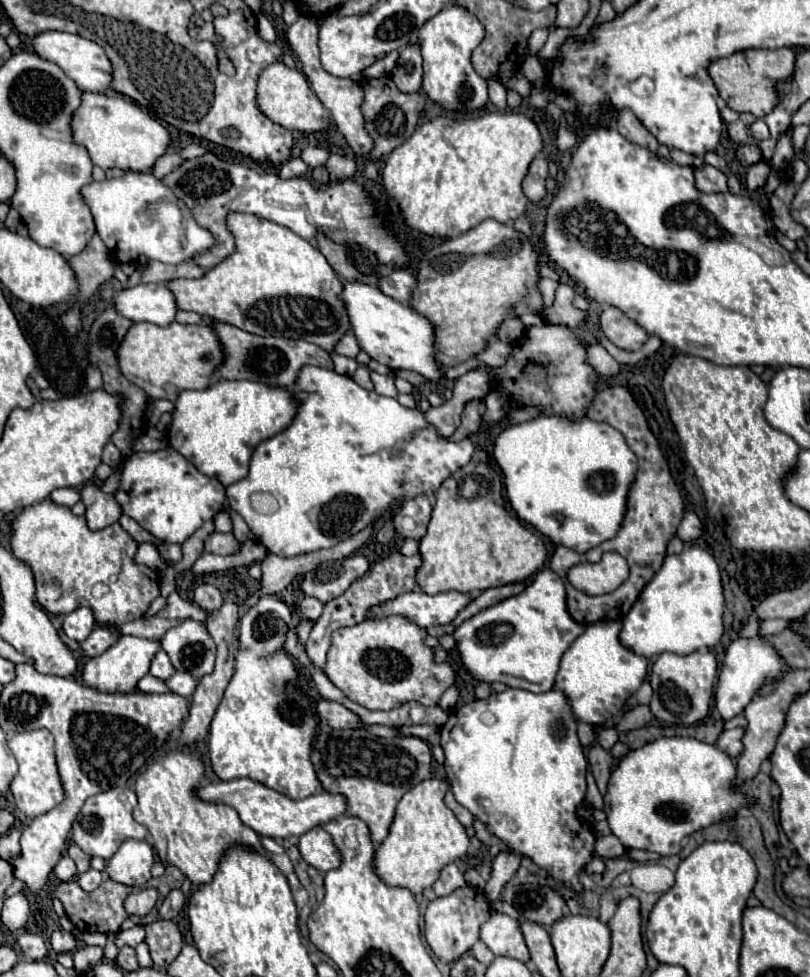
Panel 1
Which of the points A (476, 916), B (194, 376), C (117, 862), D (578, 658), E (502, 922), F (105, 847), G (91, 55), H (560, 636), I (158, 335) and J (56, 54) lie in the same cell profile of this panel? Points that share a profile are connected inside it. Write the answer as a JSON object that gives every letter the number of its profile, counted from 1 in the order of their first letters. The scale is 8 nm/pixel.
{"A":1,"B":2,"C":3,"D":4,"E":5,"F":6,"G":7,"H":8,"I":2,"J":7}

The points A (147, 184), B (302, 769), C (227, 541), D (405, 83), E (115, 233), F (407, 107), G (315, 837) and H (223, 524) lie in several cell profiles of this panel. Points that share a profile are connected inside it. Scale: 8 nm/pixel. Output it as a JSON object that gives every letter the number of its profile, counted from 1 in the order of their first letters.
{"A":1,"B":2,"C":3,"D":4,"E":1,"F":5,"G":6,"H":7}

